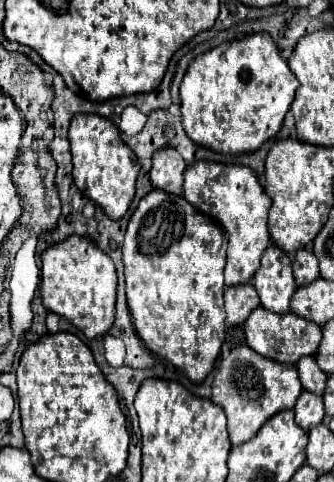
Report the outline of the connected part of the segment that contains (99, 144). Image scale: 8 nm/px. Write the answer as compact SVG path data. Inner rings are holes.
M78 113L70 121L68 141L72 147L72 177L76 187L96 205L100 205L110 219L122 219L134 197L134 185L140 167L134 165L134 155L130 159L132 151L122 141L120 129L106 117Z

